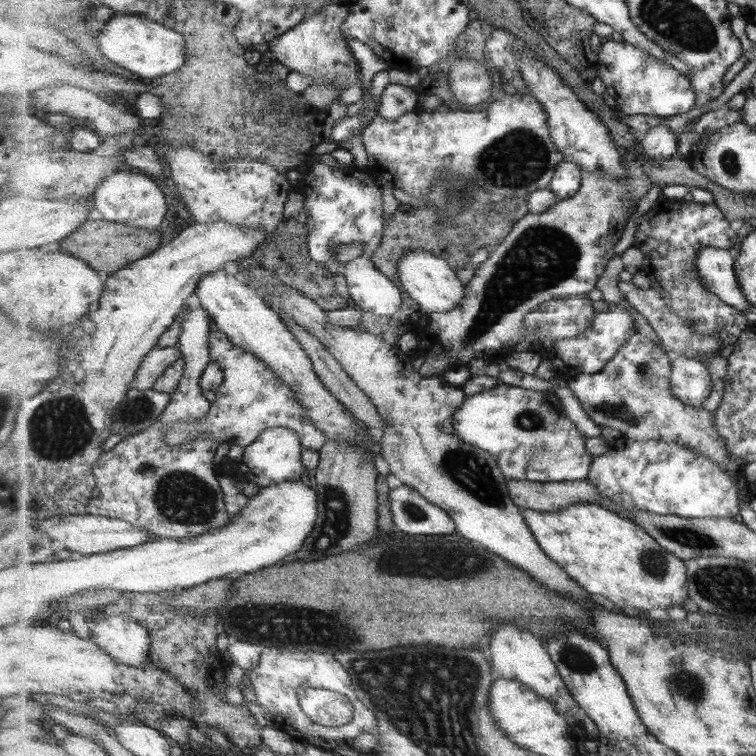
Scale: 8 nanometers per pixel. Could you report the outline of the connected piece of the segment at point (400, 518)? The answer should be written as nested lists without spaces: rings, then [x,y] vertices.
[[[401,485],[391,489],[390,505],[394,524],[407,534],[453,534],[457,524],[443,507],[429,502],[412,486]]]

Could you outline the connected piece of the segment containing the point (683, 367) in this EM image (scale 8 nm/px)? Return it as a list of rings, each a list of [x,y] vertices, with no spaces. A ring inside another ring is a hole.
[[[685,356],[672,364],[673,394],[691,406],[703,407],[714,387],[708,365]]]

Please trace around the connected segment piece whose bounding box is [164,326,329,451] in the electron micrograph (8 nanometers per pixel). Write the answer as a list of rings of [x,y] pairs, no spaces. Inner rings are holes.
[[[214,326],[209,335],[211,361],[223,370],[225,378],[217,389],[215,402],[204,419],[192,423],[174,424],[164,436],[168,446],[182,446],[190,442],[193,434],[210,434],[217,442],[237,444],[242,447],[252,445],[264,430],[282,426],[300,434],[304,448],[320,451],[328,441],[328,436],[306,414],[296,390],[292,388],[261,358],[237,346],[228,334]]]

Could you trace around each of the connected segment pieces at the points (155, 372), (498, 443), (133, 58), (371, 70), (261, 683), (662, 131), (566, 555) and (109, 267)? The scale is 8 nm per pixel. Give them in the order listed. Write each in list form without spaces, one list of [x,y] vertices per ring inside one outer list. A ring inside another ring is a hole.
[[[157,346],[152,353],[144,359],[136,376],[136,386],[139,390],[154,388],[155,383],[169,366],[179,362],[182,358],[178,346]]]
[[[499,383],[491,390],[472,394],[456,412],[457,434],[497,458],[501,470],[509,479],[539,482],[582,481],[588,478],[593,455],[587,451],[588,436],[569,418],[555,392],[535,391]]]
[[[118,13],[106,22],[98,38],[101,50],[107,58],[141,78],[159,78],[179,70],[188,58],[188,47],[184,34],[163,23],[143,15]]]
[[[346,34],[346,39],[358,66],[360,66],[360,79],[367,91],[372,86],[375,76],[389,68],[388,62],[383,60],[376,50],[365,41],[352,37],[350,34]]]
[[[263,648],[260,663],[255,668],[250,668],[249,676],[256,692],[256,703],[271,713],[274,726],[288,733],[292,740],[328,749],[336,745],[352,746],[355,738],[361,734],[372,733],[379,726],[375,713],[357,698],[348,668],[333,654]],[[302,686],[324,688],[347,696],[354,706],[353,721],[343,727],[317,725],[317,722],[313,722],[305,710],[301,709],[298,690]]]
[[[657,125],[649,130],[640,144],[654,162],[667,163],[673,156],[678,156],[679,139],[664,125]]]
[[[573,505],[559,512],[525,509],[524,516],[544,551],[585,590],[601,594],[633,617],[653,608],[669,610],[690,598],[686,561],[666,548],[631,518],[601,505]]]
[[[99,216],[93,217],[85,222],[77,232],[61,240],[59,245],[65,253],[81,258],[89,263],[95,270],[108,276],[122,268],[128,267],[134,261],[142,260],[159,250],[163,234],[157,231],[147,231],[145,229],[133,229],[133,227],[117,222],[108,222]]]

